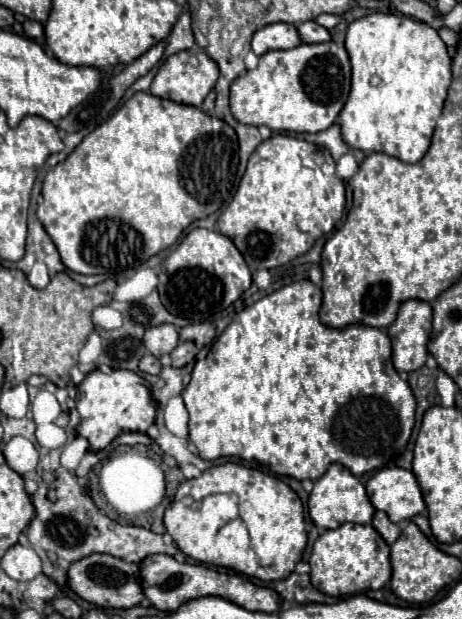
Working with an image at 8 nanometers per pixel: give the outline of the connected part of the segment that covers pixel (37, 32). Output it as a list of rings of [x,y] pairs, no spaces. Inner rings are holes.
[[[26,20],[24,22],[24,32],[30,36],[30,38],[42,38],[44,36],[44,26],[36,20]]]

